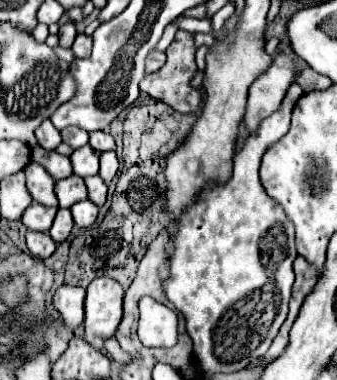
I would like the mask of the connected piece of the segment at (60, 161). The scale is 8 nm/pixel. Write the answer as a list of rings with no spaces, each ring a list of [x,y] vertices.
[[[35,146],[35,148],[31,150],[31,160],[37,162],[39,166],[43,166],[43,168],[53,176],[53,180],[63,180],[63,178],[67,178],[67,176],[73,174],[71,160],[69,160],[67,156],[57,154],[55,150],[47,152],[47,150],[43,150],[41,146]]]

